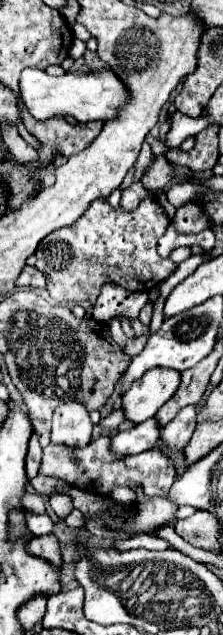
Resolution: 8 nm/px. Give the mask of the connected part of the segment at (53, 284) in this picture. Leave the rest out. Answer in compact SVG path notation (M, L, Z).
M148 194L134 212L124 212L122 208L114 210L102 198L92 202L76 224L60 228L40 242L36 250L36 268L44 272L46 288L60 304L94 304L106 282L124 286L132 292L150 292L176 268L170 258L160 258L156 252L156 244L168 226L170 218L152 194Z

